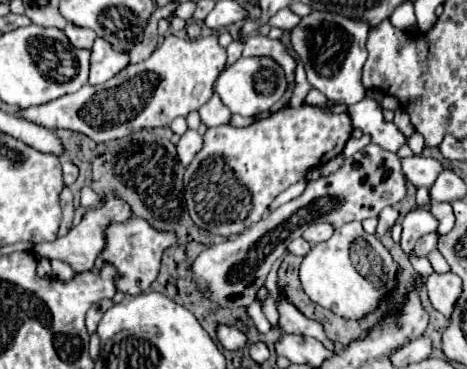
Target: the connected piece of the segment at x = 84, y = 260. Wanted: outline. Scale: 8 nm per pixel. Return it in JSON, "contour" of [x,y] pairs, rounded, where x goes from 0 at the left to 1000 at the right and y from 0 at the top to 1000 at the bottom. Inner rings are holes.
{"contour":[[[231,534],[227,545],[218,545],[218,556],[193,566],[180,577],[176,599],[167,610],[158,610],[137,642],[111,653],[111,659],[84,659],[73,664],[73,686],[84,694],[86,672],[90,680],[107,680],[107,696],[111,702],[128,702],[137,713],[146,713],[163,740],[180,740],[180,734],[193,734],[201,724],[201,707],[210,702],[210,691],[227,675],[227,615],[240,610],[240,604],[266,604],[274,593],[283,593],[287,577],[283,577],[283,561],[261,539],[261,534]]]}

